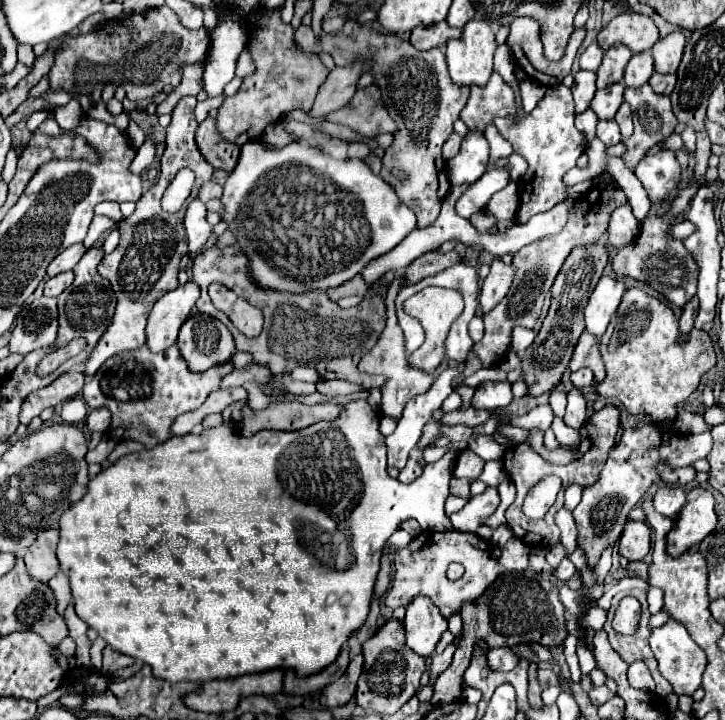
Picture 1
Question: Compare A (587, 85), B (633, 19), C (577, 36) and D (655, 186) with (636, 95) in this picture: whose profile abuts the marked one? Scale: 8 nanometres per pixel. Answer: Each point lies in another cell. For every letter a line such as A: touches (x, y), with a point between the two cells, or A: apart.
A: apart
B: apart
C: apart
D: touches (638, 161)

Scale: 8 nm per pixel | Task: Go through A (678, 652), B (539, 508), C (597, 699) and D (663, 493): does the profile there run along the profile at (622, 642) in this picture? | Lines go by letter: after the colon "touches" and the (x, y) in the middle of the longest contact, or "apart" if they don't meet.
A: touches (657, 663)
B: apart
C: apart
D: apart

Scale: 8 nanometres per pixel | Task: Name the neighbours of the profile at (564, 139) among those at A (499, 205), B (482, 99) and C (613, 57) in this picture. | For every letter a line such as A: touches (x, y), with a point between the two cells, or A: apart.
A: touches (519, 202)
B: touches (501, 118)
C: apart

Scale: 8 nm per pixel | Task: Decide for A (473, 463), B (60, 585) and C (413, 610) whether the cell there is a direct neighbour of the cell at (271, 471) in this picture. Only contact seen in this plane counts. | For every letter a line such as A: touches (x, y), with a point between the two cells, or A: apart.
A: touches (454, 465)
B: touches (68, 583)
C: apart

